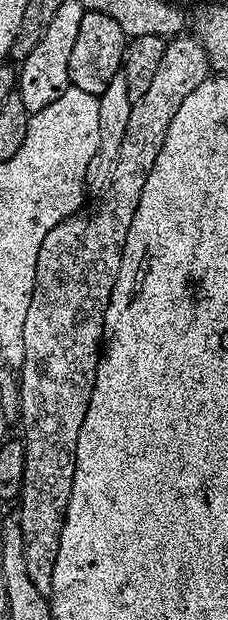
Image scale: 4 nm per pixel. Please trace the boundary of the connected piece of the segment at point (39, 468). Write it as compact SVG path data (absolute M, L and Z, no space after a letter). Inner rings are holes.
M174 37L167 42L164 58L160 60L144 97L132 104L132 117L128 117L124 145L120 145L120 157L112 169L112 181L101 192L99 199L102 200L99 201L98 208L87 215L72 215L56 225L56 229L52 229L48 237L44 237L44 245L40 245L40 257L36 257L36 281L32 289L32 305L28 305L24 321L24 361L18 381L21 434L24 436L26 456L16 518L24 533L24 558L28 565L28 577L32 577L32 585L36 585L36 590L47 597L52 593L52 573L56 570L60 533L64 529L68 497L72 497L76 441L80 425L84 425L84 417L88 413L88 401L92 397L103 344L102 326L110 294L120 273L124 241L128 237L128 229L132 229L132 217L136 217L136 205L140 205L144 181L148 181L148 173L152 173L152 165L156 165L156 156L160 153L160 145L164 145L172 117L176 117L176 109L180 109L184 97L188 97L188 93L192 93L192 89L196 89L196 85L203 83L211 74L210 62L197 38L182 38Z

